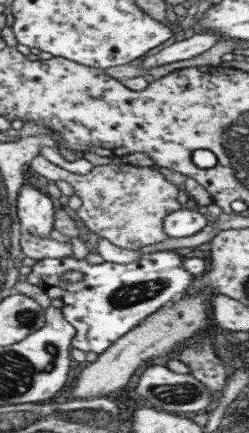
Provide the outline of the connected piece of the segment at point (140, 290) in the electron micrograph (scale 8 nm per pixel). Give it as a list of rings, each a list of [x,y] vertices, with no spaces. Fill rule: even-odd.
[[[168,250],[141,254],[138,261],[128,264],[106,261],[90,264],[85,259],[76,259],[72,255],[44,258],[36,260],[30,266],[26,281],[37,285],[50,299],[61,300],[61,315],[75,329],[74,337],[70,340],[72,348],[101,354],[116,338],[168,304],[192,283],[195,275],[189,274],[182,267],[183,259],[185,257]],[[68,270],[82,272],[83,278],[79,282],[64,283],[60,276]]]

